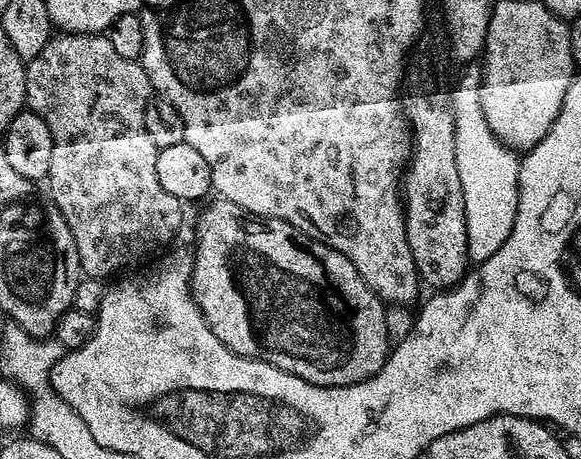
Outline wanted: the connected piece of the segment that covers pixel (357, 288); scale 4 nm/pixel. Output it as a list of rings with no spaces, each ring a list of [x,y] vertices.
[[[216,198],[214,202],[206,204],[208,207],[204,209],[203,216],[199,219],[199,228],[195,231],[195,247],[193,246],[195,264],[191,274],[191,295],[201,309],[211,332],[233,353],[244,355],[246,359],[260,359],[263,363],[293,373],[313,385],[344,387],[345,385],[353,385],[366,379],[372,379],[381,369],[381,365],[385,365],[392,348],[385,325],[387,307],[383,300],[373,293],[373,289],[369,289],[369,285],[361,277],[361,273],[357,273],[353,261],[349,261],[349,257],[337,253],[337,249],[327,247],[318,239],[311,239],[308,235],[302,235],[298,229],[285,221],[262,219],[260,215],[251,215],[248,211],[243,211],[237,205],[233,205],[227,199]]]

